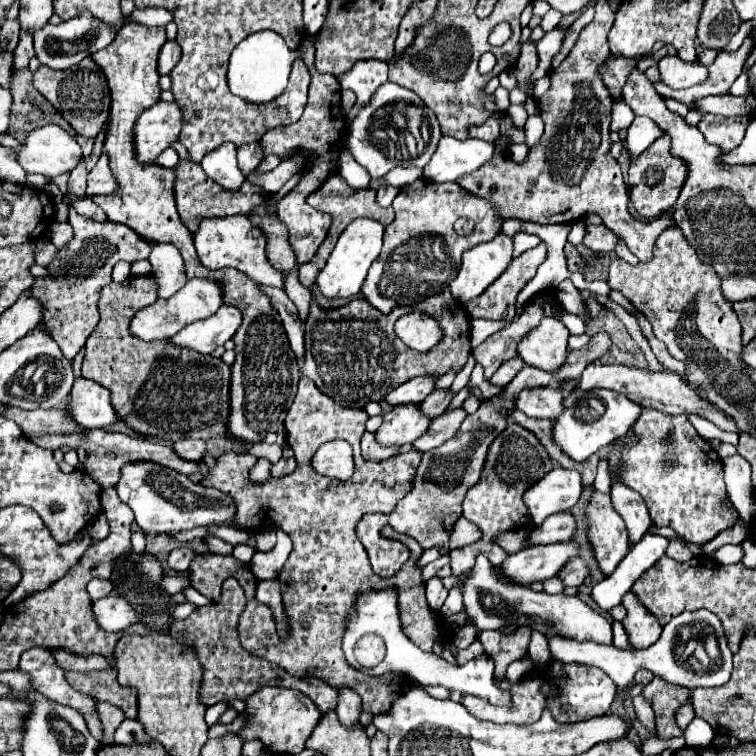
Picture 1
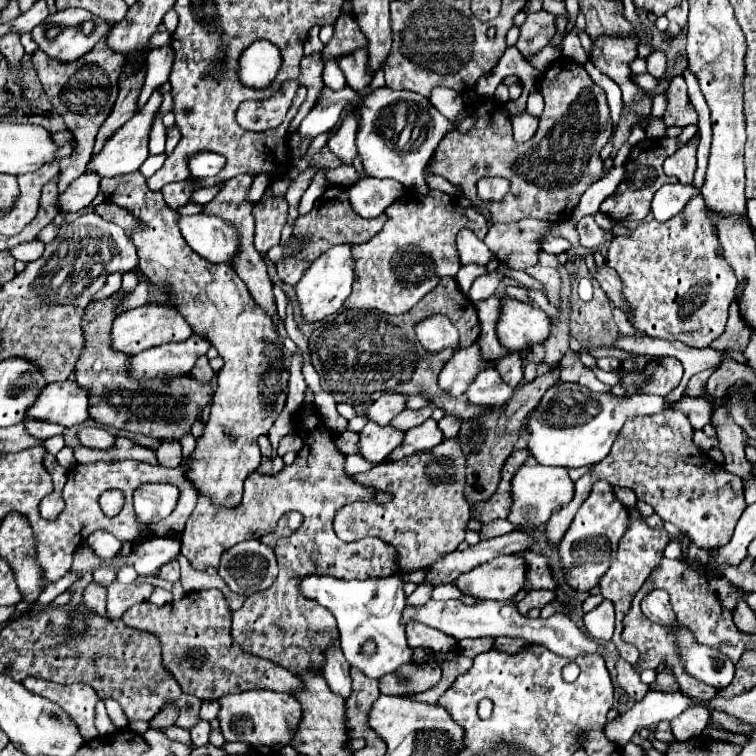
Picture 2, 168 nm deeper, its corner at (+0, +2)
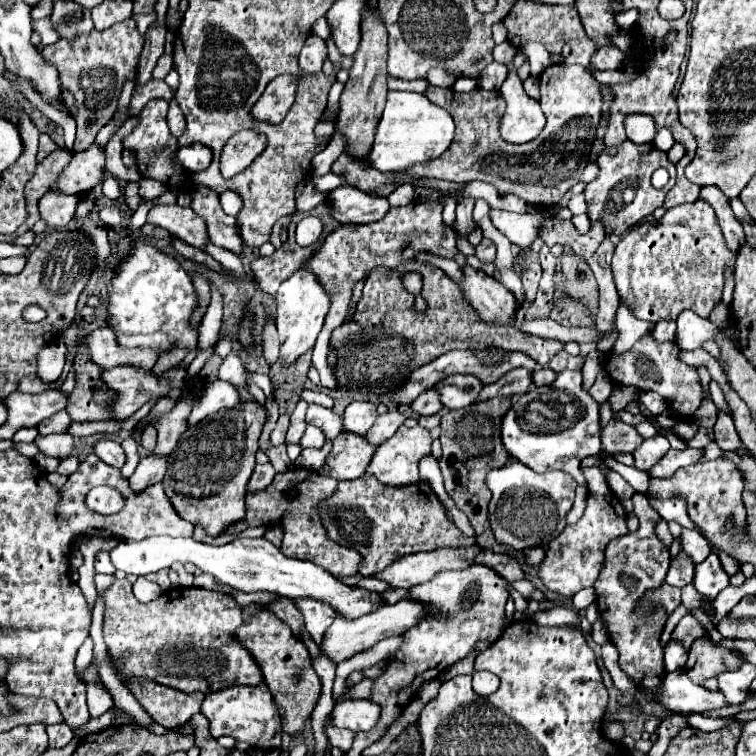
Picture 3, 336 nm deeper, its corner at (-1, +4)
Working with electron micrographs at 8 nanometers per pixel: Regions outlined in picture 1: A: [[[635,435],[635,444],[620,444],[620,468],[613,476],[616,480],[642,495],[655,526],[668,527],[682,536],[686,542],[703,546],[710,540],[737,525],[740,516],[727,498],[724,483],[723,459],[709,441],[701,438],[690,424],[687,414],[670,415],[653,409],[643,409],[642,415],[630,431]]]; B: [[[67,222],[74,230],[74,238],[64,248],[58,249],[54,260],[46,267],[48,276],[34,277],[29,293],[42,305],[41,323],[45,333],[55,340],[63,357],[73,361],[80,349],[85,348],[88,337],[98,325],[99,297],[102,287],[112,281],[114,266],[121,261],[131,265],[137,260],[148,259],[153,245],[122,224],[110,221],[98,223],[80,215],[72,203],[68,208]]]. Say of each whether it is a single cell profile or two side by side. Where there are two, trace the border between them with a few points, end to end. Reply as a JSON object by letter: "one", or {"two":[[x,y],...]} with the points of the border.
{"A":"one","B":"one"}

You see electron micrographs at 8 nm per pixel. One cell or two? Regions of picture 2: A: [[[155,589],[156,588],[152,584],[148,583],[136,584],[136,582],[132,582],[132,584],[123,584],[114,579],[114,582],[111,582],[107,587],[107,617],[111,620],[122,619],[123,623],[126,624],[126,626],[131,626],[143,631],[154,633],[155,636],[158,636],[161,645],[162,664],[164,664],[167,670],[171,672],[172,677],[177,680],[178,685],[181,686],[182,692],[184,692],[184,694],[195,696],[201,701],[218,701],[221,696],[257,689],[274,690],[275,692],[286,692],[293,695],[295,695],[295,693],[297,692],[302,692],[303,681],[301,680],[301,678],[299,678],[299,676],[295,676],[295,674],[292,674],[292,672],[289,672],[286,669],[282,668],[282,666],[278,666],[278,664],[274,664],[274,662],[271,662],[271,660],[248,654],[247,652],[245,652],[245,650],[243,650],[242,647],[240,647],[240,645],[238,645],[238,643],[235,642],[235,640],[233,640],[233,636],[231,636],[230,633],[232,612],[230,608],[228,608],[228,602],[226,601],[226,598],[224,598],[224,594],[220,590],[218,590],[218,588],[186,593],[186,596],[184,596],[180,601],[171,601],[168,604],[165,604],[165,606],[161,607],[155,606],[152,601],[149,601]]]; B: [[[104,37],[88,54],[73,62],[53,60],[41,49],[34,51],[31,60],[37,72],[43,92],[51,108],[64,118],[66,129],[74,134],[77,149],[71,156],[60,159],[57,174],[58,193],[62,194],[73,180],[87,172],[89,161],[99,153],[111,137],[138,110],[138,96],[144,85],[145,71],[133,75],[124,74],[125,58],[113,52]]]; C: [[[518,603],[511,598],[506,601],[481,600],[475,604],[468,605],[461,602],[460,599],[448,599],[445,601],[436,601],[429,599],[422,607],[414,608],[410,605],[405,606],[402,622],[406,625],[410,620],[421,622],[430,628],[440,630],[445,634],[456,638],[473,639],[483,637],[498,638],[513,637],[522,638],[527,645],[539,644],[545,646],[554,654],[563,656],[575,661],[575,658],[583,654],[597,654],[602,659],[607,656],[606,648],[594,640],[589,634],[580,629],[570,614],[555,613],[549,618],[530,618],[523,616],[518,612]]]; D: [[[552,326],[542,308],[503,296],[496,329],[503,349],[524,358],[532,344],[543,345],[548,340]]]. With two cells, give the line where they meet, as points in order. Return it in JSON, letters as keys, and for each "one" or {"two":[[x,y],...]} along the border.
{"A":{"two":[[148,601],[132,605],[121,618]]},"B":{"two":[[123,74],[118,78],[118,92],[111,110],[96,132],[92,146],[92,157]]},"C":"one","D":"one"}

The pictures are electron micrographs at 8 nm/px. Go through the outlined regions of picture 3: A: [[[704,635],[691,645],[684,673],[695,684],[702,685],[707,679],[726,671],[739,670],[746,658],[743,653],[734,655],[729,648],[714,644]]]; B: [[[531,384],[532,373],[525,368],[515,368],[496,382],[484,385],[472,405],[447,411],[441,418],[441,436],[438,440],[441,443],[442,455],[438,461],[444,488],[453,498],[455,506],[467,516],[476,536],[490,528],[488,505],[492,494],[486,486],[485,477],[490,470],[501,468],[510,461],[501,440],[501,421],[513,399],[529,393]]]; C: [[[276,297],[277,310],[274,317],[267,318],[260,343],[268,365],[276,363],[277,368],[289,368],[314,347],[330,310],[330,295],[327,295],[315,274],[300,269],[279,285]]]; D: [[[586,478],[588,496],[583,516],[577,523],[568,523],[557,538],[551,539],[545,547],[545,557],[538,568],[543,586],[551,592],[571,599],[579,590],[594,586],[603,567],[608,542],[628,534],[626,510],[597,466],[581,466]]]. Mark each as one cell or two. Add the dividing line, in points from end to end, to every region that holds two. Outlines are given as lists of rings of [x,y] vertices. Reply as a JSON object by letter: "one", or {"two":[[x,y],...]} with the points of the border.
{"A":"one","B":{"two":[[512,400],[509,397],[491,397],[474,403]]},"C":{"two":[[274,317],[279,346],[276,362]]},"D":"one"}

